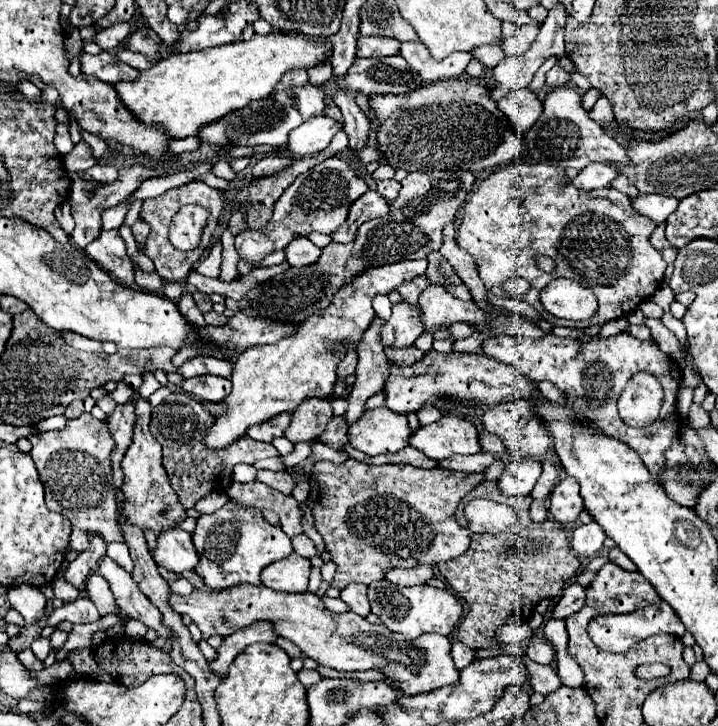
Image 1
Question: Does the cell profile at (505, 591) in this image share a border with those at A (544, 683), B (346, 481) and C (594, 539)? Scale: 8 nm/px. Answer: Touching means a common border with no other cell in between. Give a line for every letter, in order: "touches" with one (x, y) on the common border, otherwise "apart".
A: apart
B: touches (460, 555)
C: touches (573, 548)

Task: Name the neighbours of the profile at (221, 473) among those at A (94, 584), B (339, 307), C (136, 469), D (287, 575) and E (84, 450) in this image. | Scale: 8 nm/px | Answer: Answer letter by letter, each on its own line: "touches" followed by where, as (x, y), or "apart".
A: apart
B: touches (221, 448)
C: touches (162, 463)
D: apart
E: apart

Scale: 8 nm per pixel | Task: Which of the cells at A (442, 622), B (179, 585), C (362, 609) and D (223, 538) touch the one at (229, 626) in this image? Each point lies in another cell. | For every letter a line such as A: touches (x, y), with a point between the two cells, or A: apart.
A: touches (409, 638)
B: touches (182, 594)
C: touches (356, 614)
D: touches (237, 584)

